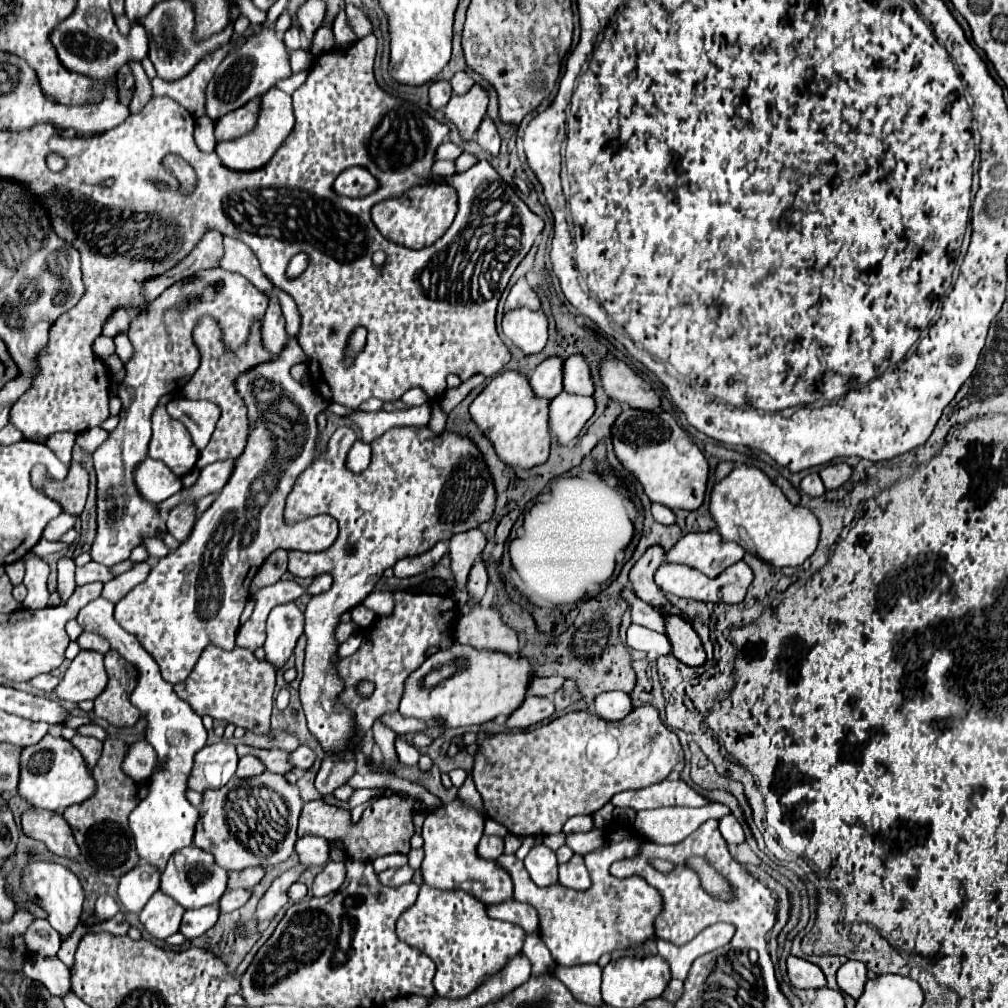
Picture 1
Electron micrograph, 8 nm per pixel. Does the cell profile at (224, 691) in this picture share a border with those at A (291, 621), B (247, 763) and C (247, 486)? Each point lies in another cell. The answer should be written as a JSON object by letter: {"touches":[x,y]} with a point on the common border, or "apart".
{"A":{"touches":[272,664]},"B":"apart","C":{"touches":[200,655]}}

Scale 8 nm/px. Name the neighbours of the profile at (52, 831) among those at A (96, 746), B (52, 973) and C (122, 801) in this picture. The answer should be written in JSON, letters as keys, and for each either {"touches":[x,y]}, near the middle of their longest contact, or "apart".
{"A":"apart","B":"apart","C":{"touches":[72,833]}}

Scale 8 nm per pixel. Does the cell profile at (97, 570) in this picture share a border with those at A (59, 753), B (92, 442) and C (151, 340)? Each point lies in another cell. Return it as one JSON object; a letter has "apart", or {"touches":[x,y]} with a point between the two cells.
{"A":"apart","B":"apart","C":{"touches":[100,563]}}

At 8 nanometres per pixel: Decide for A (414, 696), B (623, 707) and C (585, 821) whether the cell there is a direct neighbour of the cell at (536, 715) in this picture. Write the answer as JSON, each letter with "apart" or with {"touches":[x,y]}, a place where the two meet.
{"A":{"touches":[518,707]},"B":"apart","C":"apart"}

